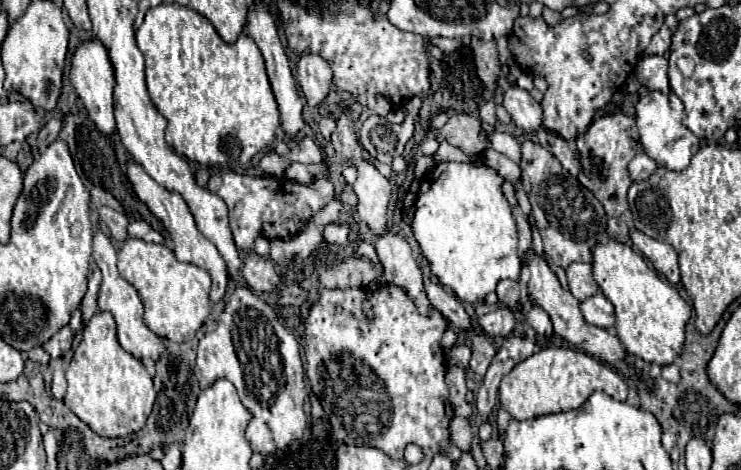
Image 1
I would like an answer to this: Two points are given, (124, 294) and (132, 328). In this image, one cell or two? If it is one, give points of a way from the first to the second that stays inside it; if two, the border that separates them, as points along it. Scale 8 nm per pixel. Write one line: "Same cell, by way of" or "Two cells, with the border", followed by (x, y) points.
Same cell, by way of (129, 316)

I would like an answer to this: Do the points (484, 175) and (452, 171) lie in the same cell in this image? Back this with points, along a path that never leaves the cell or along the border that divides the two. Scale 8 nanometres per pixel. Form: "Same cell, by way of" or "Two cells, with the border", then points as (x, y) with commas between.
Same cell, by way of (481, 178)

